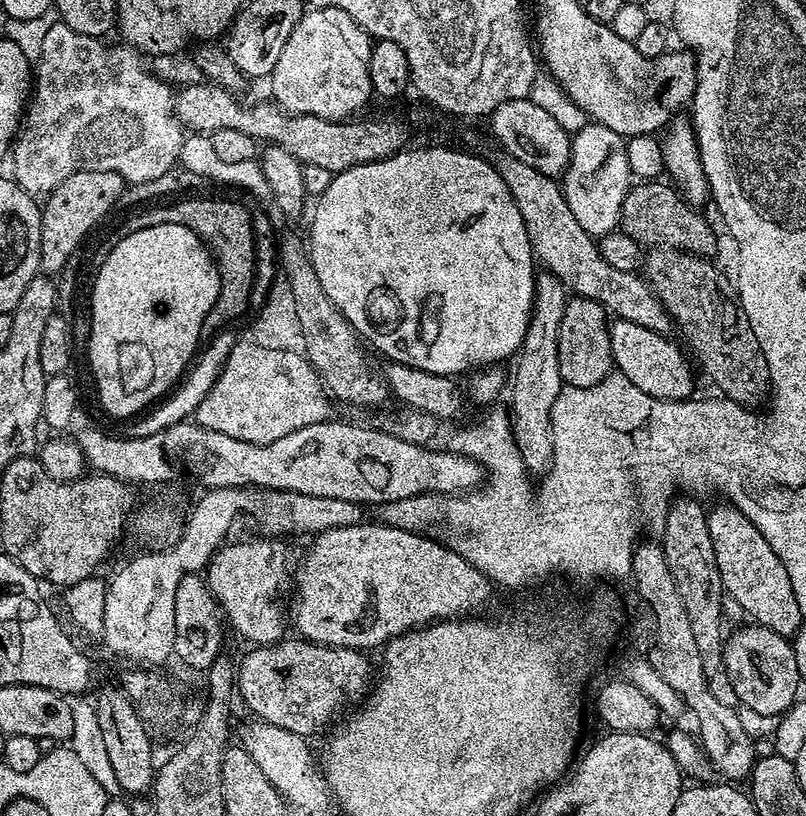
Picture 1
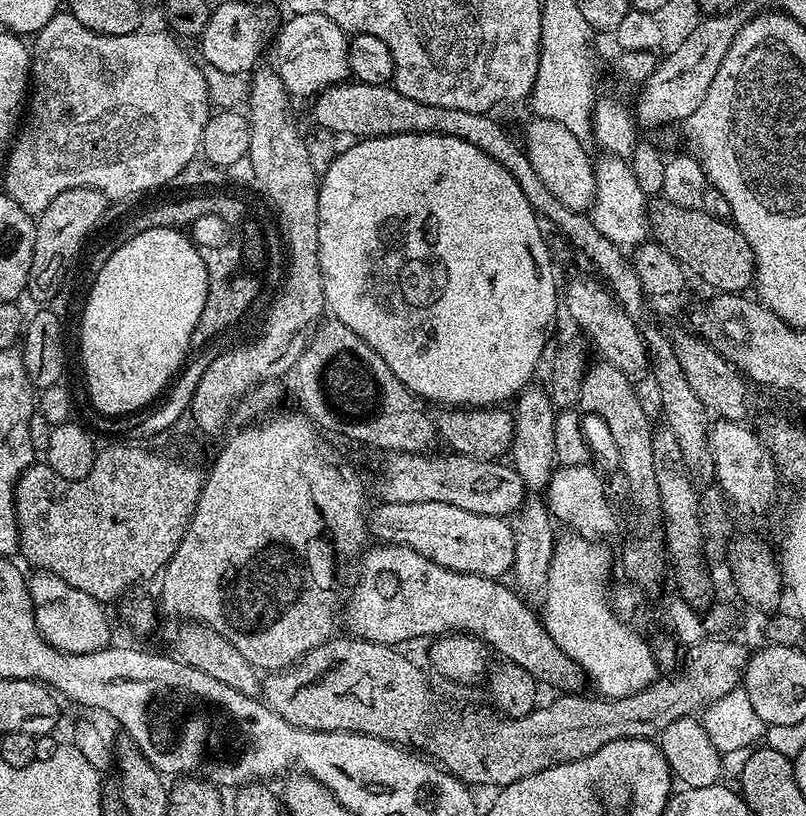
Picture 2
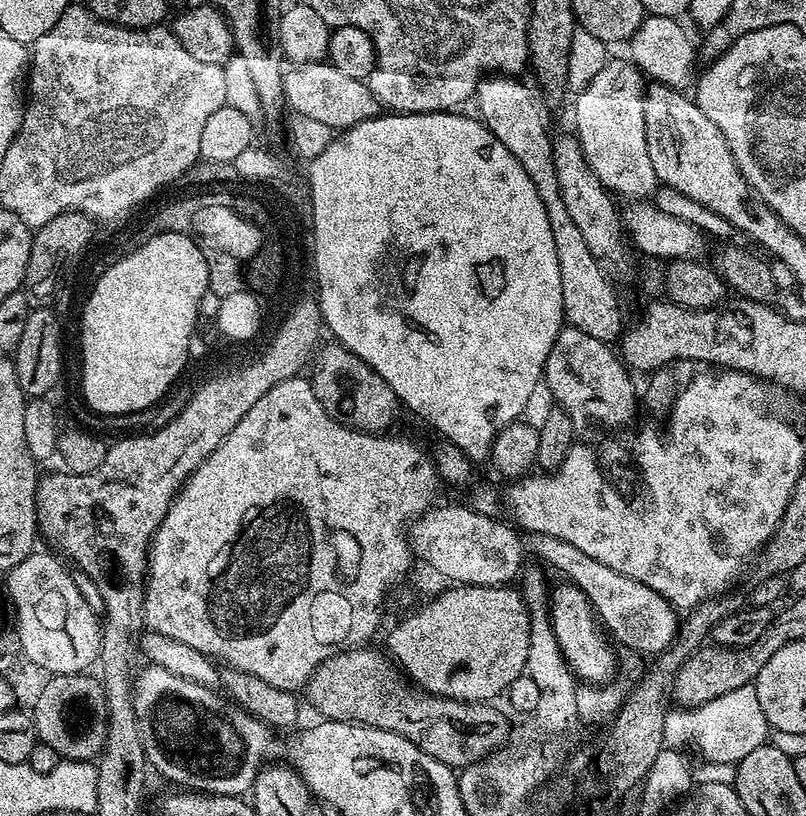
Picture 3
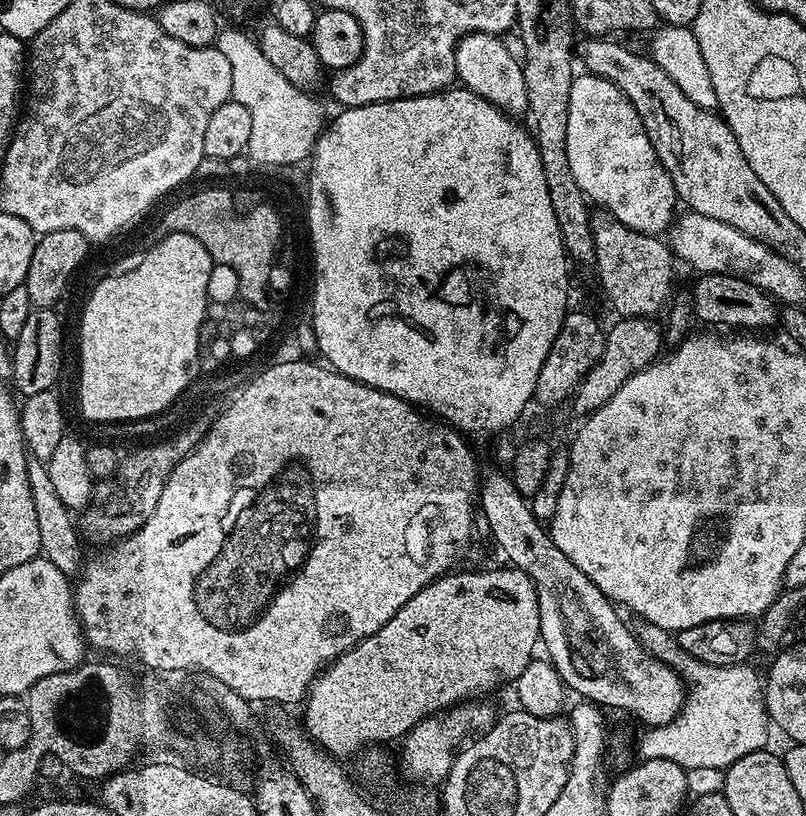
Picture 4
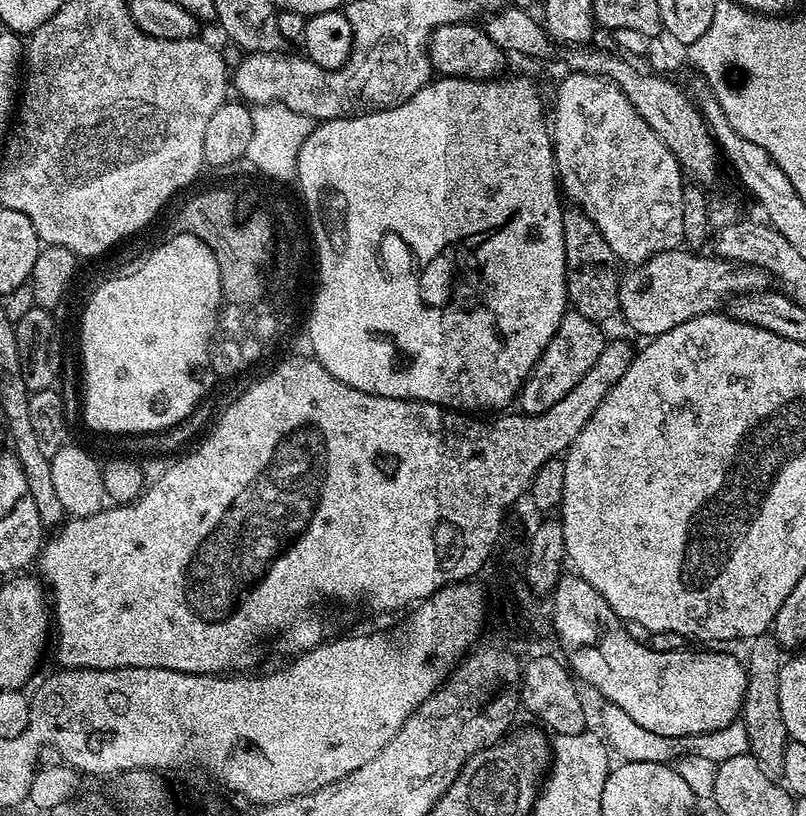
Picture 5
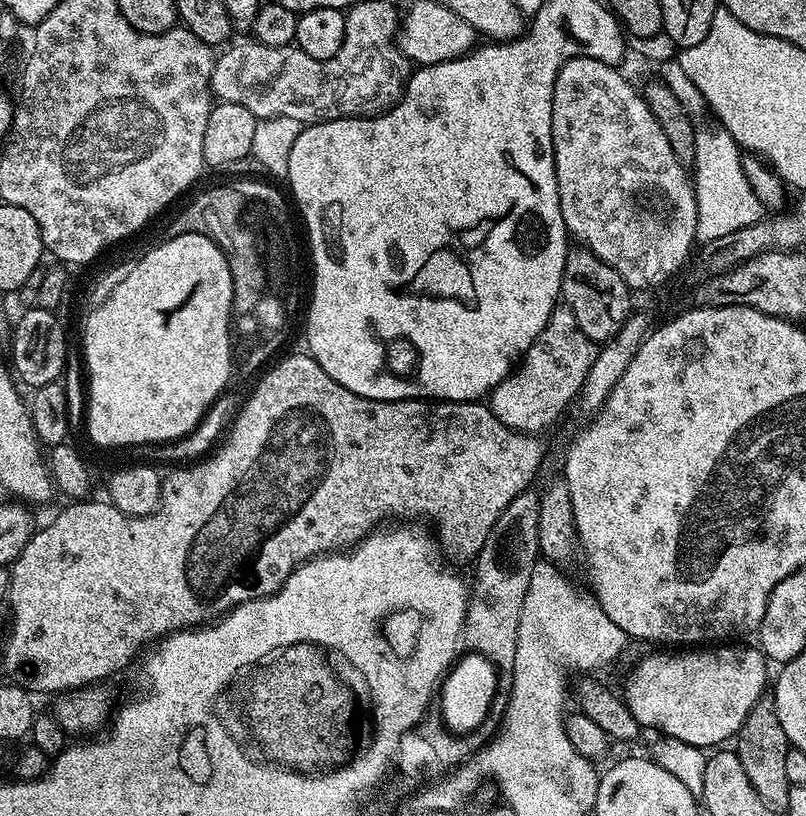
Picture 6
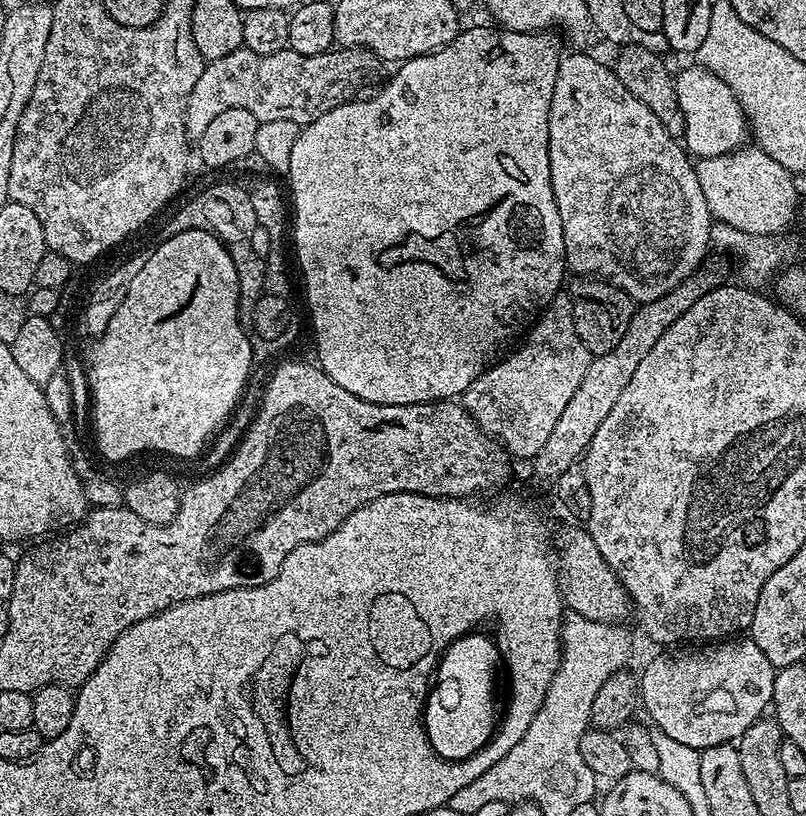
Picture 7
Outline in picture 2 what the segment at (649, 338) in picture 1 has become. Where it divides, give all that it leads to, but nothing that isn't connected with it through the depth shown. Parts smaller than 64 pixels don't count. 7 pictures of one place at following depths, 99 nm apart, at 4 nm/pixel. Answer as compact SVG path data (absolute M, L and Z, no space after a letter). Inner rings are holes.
M576 276L568 284L568 289L563 289L562 304L568 307L568 312L572 315L572 320L581 328L582 331L588 335L587 343L593 344L596 347L596 356L599 359L610 362L610 366L618 366L618 370L629 374L635 374L649 367L650 361L648 359L648 347L644 344L642 334L638 330L638 326L629 318L626 313L620 308L620 303L617 302L615 296L608 290L607 287L599 279L593 278L591 280L588 276Z

